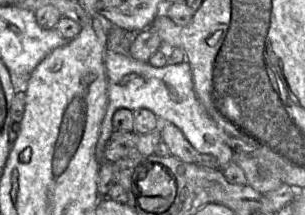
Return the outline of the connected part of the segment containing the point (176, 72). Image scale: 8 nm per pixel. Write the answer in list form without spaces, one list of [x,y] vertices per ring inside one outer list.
[[[106,49],[104,64],[107,75],[107,107],[100,126],[95,154],[98,161],[104,162],[104,150],[114,129],[112,118],[117,109],[131,111],[145,108],[155,114],[161,122],[171,123],[181,130],[187,141],[200,154],[210,154],[218,162],[220,170],[232,161],[232,150],[228,145],[229,135],[210,117],[198,100],[194,88],[190,66],[187,61],[179,64],[166,64],[153,67],[150,63],[133,59]]]

